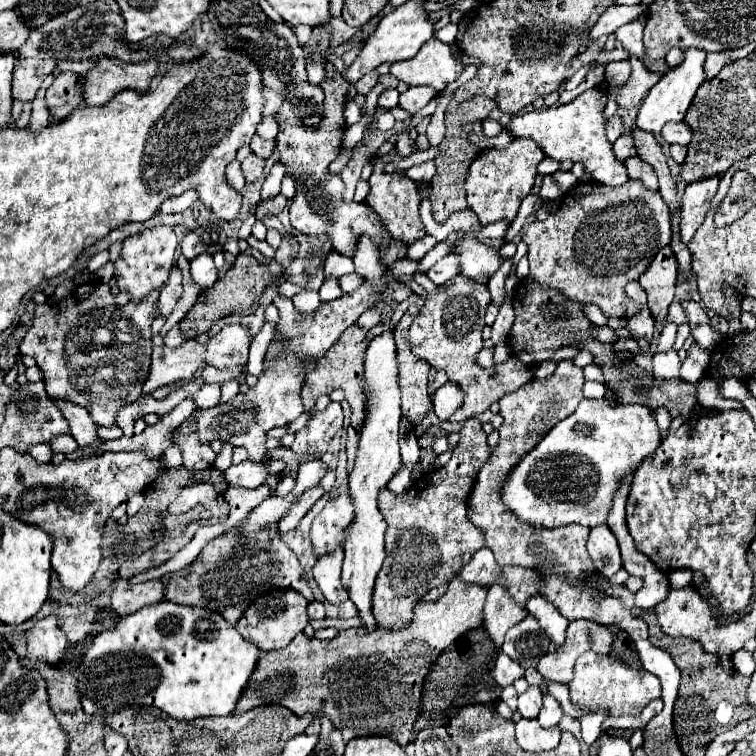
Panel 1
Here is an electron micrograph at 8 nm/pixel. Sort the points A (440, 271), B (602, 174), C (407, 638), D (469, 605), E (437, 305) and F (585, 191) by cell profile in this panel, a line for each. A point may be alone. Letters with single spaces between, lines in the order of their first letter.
A
B
C D
E
F

